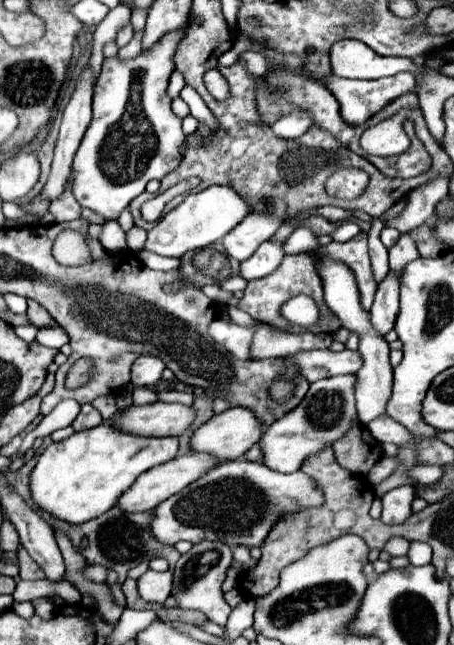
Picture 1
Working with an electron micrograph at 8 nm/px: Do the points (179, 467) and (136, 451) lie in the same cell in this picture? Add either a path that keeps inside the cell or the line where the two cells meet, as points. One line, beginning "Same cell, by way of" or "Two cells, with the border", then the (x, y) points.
Two cells, with the border (115, 506), (120, 496), (139, 478), (141, 473), (171, 461), (178, 453)

